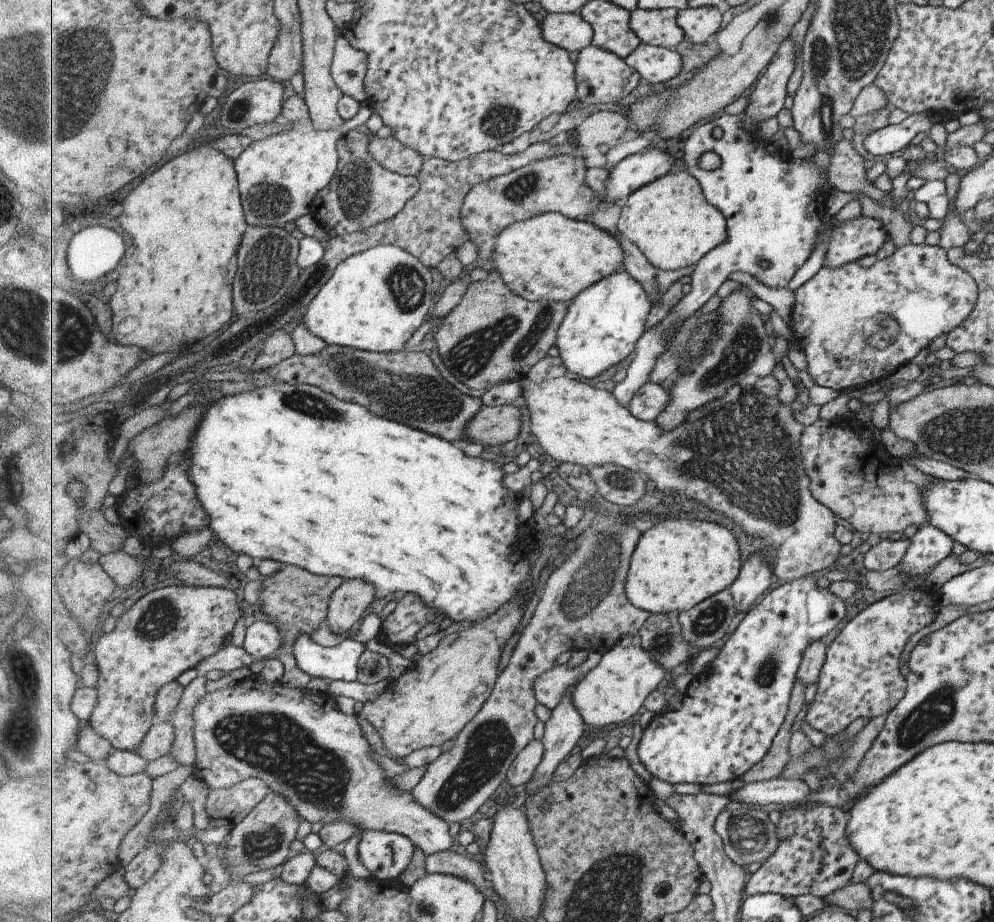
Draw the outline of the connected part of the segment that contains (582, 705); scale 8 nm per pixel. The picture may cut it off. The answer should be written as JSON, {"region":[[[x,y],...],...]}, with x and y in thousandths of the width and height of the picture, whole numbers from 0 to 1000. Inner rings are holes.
{"region":[[[622,698],[618,700],[608,709],[603,722],[579,742],[576,764],[589,783],[598,790],[634,783],[636,779],[640,779],[651,755],[665,744],[672,729],[667,722],[663,722],[658,714],[655,714],[649,702],[635,700],[627,703]]]}

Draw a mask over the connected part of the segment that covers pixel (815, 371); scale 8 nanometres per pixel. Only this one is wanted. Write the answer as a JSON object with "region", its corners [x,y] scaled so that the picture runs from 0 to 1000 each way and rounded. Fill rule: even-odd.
{"region":[[[910,265],[906,269],[902,269],[895,278],[892,278],[888,282],[882,282],[880,286],[876,286],[874,291],[868,291],[868,289],[860,283],[854,286],[850,286],[844,290],[832,290],[827,289],[827,291],[819,298],[814,302],[814,305],[807,309],[801,321],[801,330],[799,338],[796,344],[796,356],[798,357],[798,369],[804,374],[806,380],[810,382],[811,392],[813,393],[813,406],[820,414],[820,418],[838,422],[842,425],[852,424],[853,422],[866,421],[872,418],[886,416],[886,414],[892,411],[894,408],[898,407],[906,397],[913,395],[914,392],[920,388],[923,383],[934,375],[934,373],[947,364],[947,362],[954,362],[957,358],[960,358],[965,351],[968,351],[973,343],[978,338],[980,334],[982,324],[984,321],[983,310],[979,305],[979,302],[973,297],[972,294],[966,293],[959,289],[958,285],[954,284],[952,272],[943,267],[934,267],[933,265]],[[880,345],[896,345],[898,351],[902,354],[902,364],[896,367],[890,377],[886,375],[878,375],[870,362],[870,351],[874,356],[874,347],[880,347]]]}

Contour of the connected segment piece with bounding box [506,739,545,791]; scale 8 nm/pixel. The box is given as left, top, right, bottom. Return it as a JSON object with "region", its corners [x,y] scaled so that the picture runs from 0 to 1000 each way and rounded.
{"region":[[[536,802],[536,805],[522,817],[514,829],[509,845],[517,857],[523,858],[536,845],[536,839],[540,837],[542,829],[546,826],[546,818],[548,818],[546,804],[539,802]]]}

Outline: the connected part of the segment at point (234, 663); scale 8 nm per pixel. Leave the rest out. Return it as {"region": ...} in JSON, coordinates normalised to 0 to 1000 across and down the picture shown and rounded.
{"region":[[[230,700],[222,703],[214,713],[202,716],[196,727],[200,734],[212,727],[234,728],[245,722],[252,725],[256,718],[255,711],[245,702]]]}

